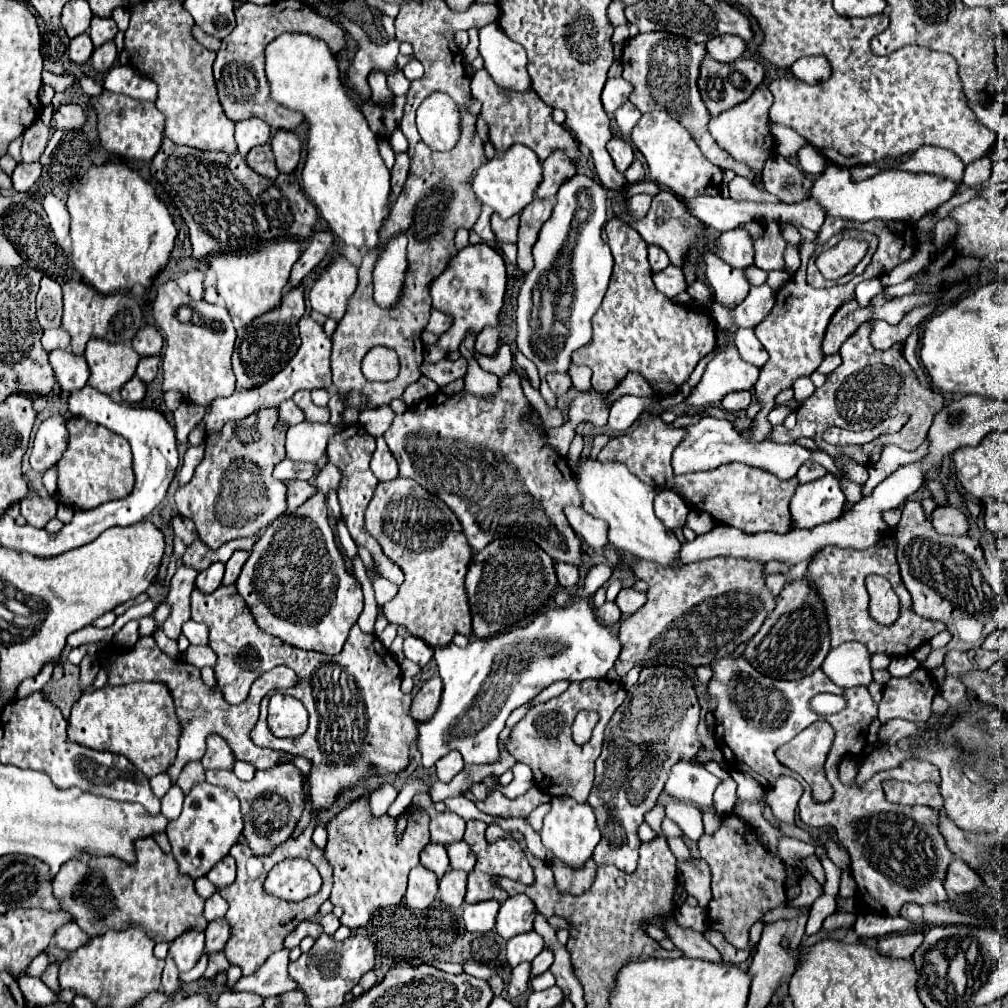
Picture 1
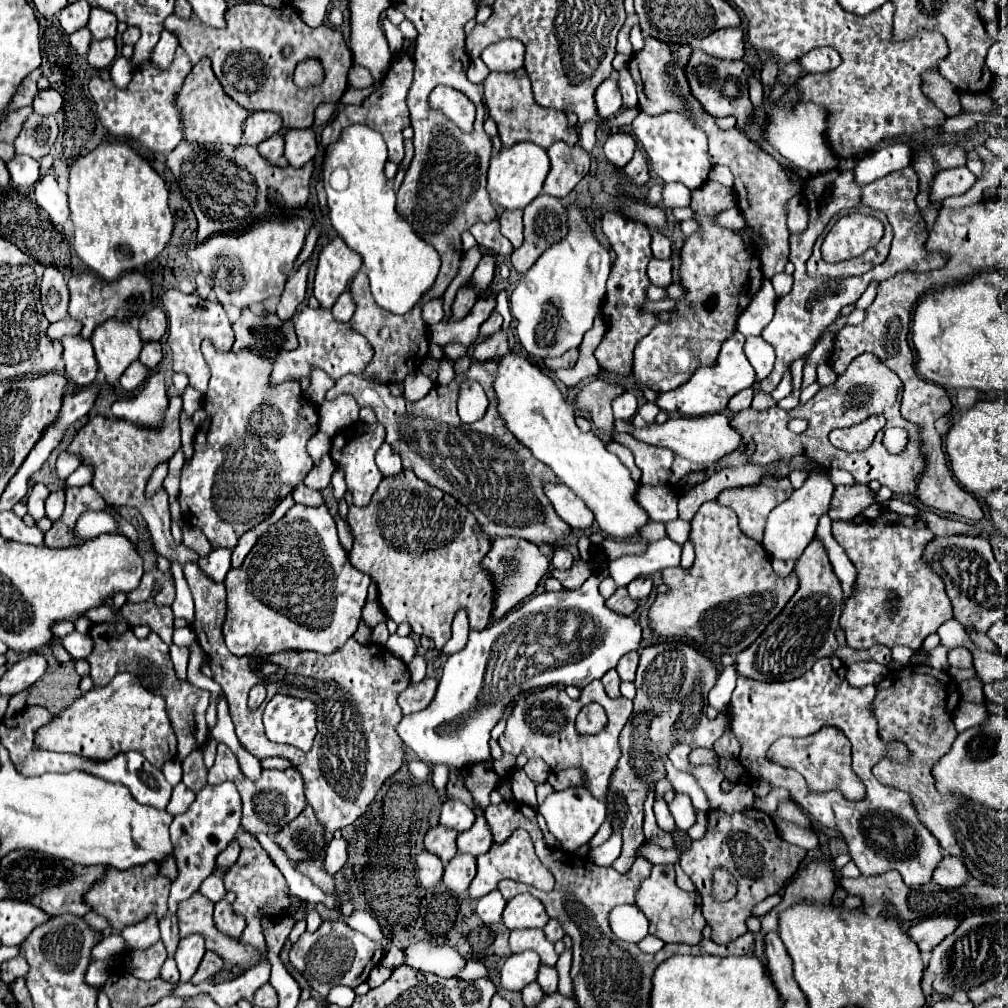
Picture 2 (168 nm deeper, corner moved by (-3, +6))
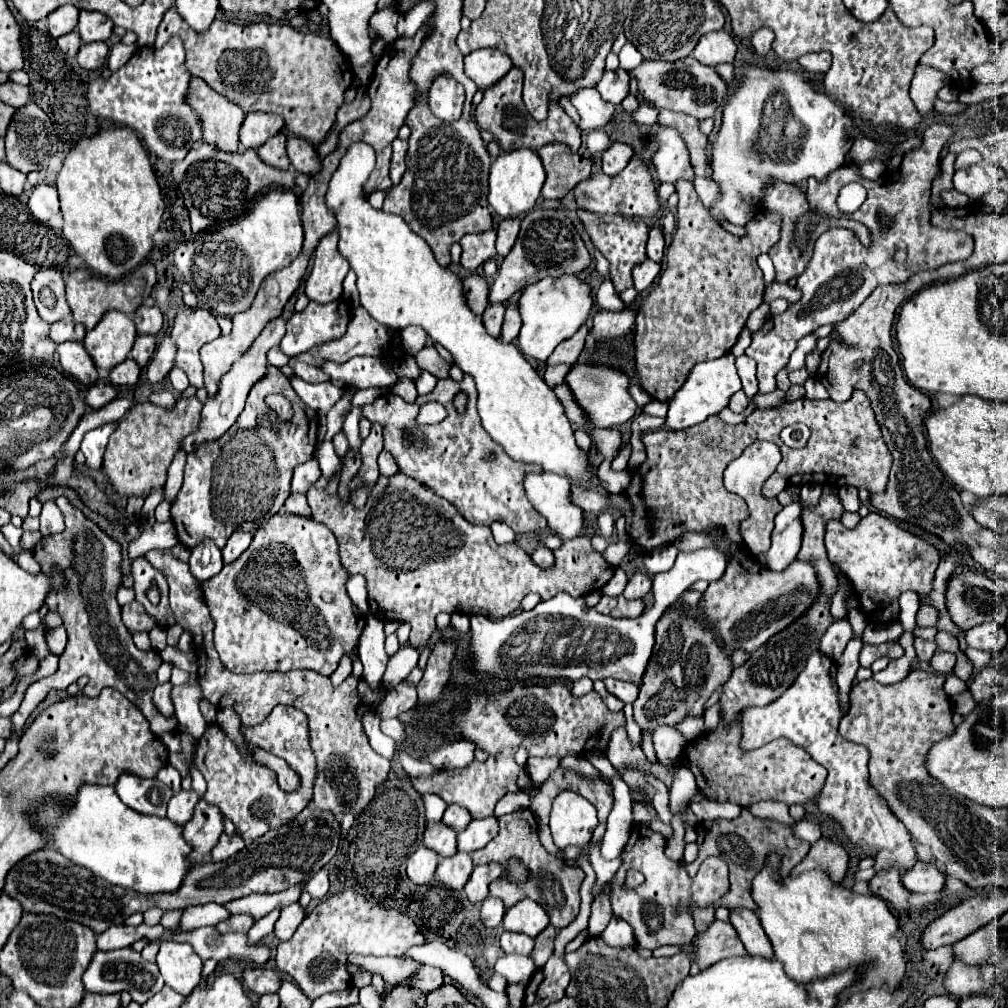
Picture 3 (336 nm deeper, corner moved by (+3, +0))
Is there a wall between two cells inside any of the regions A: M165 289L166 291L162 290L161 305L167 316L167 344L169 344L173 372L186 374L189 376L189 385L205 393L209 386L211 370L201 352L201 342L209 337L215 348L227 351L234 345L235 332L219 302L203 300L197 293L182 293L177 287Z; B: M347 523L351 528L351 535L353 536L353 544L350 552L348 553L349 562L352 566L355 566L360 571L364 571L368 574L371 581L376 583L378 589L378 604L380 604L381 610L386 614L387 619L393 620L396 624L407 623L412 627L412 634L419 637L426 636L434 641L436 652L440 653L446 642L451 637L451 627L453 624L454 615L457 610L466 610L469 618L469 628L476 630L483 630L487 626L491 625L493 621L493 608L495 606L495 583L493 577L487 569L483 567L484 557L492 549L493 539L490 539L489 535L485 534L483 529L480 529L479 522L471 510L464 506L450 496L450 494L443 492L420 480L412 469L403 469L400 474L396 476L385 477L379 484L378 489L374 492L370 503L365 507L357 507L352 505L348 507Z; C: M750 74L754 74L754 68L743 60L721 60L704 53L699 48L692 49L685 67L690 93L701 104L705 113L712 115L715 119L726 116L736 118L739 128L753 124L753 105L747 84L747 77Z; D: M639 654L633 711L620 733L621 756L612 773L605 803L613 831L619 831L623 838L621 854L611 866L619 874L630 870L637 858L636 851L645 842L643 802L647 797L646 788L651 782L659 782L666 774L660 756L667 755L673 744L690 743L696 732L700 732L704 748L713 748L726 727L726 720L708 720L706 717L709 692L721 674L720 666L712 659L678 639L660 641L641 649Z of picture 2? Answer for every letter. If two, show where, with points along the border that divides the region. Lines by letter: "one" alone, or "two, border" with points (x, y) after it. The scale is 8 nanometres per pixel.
A: one
B: one
C: one
D: one

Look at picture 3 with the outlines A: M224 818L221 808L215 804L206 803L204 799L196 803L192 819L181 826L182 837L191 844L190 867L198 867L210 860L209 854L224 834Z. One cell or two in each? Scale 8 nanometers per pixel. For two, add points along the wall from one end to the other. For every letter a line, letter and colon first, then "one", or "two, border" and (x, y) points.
A: one

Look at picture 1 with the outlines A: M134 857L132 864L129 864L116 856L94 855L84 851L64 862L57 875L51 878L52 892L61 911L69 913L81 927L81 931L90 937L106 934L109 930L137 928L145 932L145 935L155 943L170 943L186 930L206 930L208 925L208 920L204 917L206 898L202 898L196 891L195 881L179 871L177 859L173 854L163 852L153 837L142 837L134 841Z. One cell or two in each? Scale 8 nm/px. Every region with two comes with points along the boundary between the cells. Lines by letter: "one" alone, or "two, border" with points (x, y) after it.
A: one

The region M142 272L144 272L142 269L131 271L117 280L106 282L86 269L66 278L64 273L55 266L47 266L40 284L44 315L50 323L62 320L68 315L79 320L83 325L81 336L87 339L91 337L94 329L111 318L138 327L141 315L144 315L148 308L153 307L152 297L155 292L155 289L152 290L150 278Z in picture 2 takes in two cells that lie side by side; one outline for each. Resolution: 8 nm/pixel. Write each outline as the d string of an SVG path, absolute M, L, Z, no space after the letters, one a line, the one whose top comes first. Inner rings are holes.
M47 266L40 284L44 315L50 323L68 317L69 289L67 278L55 266Z
M84 269L67 278L67 288L69 289L68 314L82 323L81 336L83 338L89 339L94 329L111 318L138 327L141 315L144 315L148 308L153 307L152 297L155 292L155 289L152 290L150 278L142 272L144 272L142 269L131 271L123 274L117 280L106 282L94 275L93 272Z

